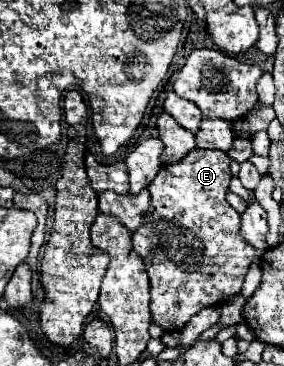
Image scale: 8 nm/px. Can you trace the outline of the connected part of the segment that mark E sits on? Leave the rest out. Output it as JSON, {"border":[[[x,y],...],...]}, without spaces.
{"border":[[[192,149],[182,161],[164,165],[150,183],[150,209],[144,213],[142,225],[132,233],[132,247],[144,259],[150,277],[150,311],[152,323],[164,331],[182,331],[186,323],[204,307],[220,305],[228,297],[238,295],[254,249],[240,235],[240,215],[226,201],[230,185],[230,157],[216,149]]]}

